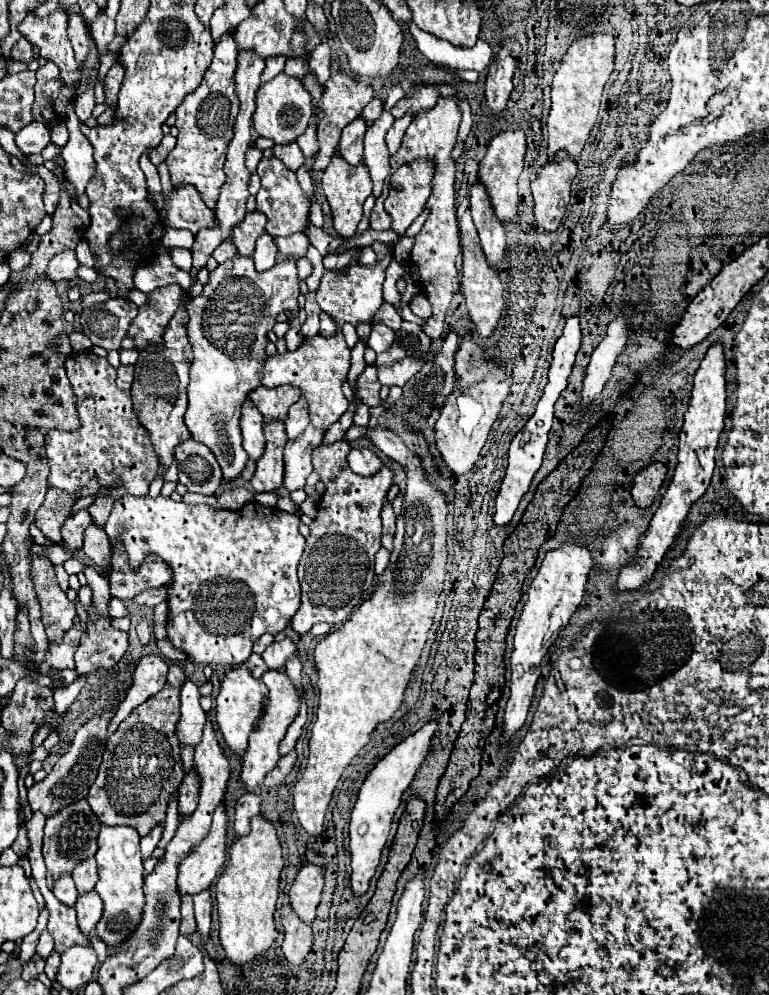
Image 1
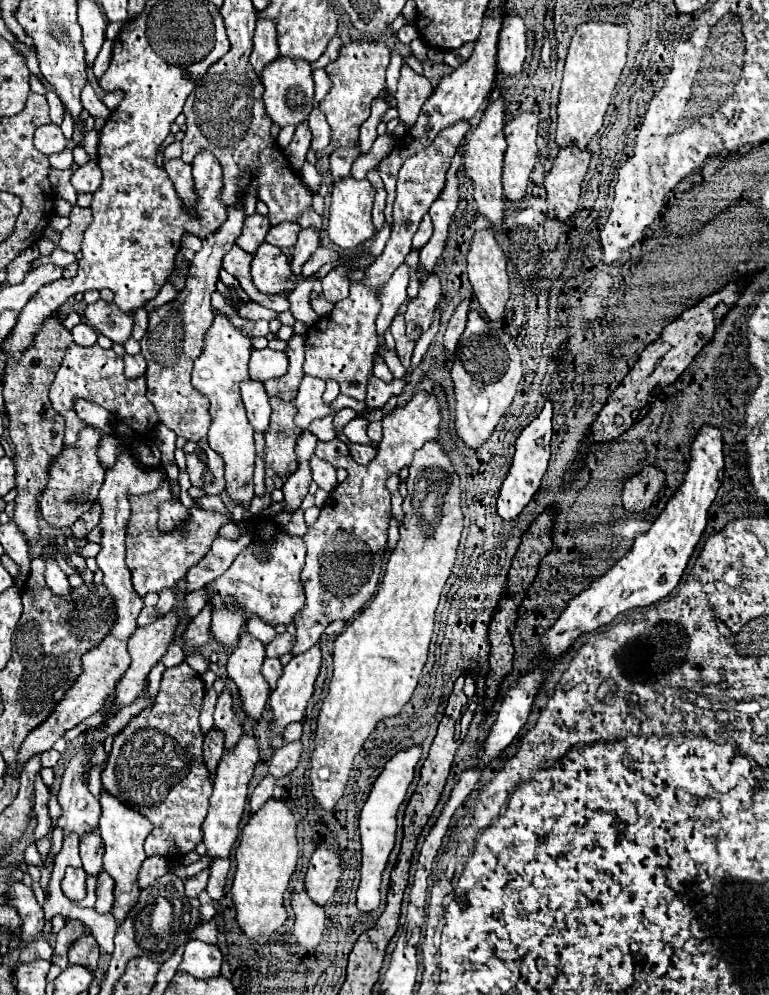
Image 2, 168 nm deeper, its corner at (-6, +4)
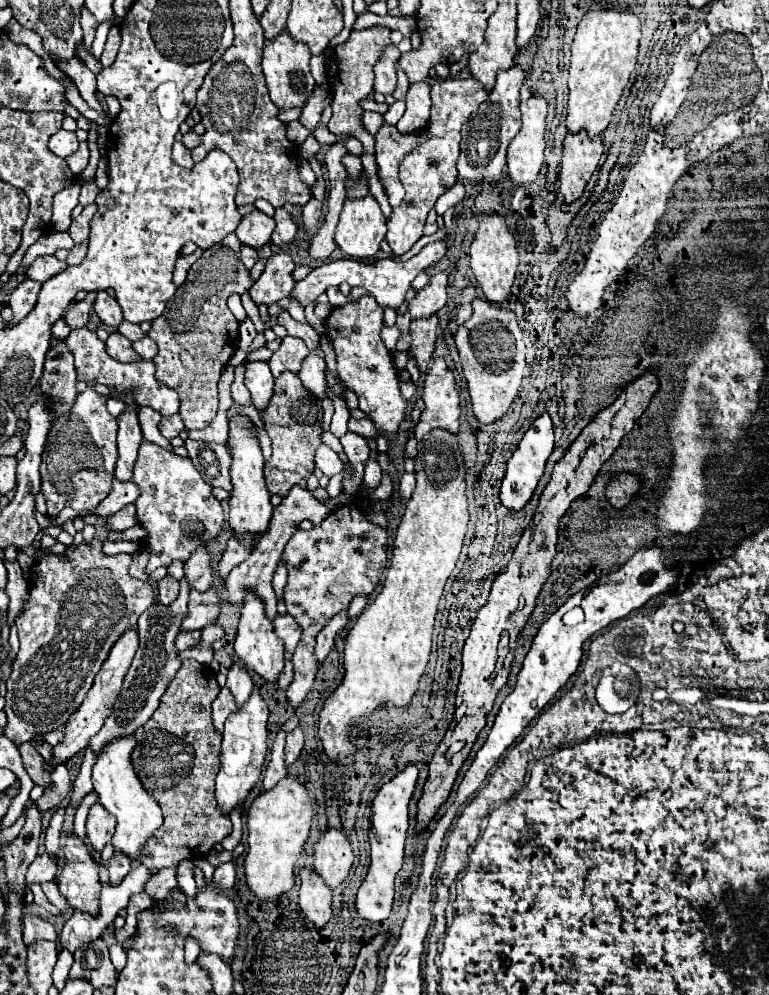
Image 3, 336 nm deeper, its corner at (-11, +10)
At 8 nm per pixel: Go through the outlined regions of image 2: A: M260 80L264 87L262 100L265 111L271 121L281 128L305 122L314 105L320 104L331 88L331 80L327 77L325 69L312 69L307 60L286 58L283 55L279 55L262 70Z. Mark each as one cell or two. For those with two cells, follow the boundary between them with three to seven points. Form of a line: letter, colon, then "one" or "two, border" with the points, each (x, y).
A: two, border (312, 69), (313, 87), (314, 104)

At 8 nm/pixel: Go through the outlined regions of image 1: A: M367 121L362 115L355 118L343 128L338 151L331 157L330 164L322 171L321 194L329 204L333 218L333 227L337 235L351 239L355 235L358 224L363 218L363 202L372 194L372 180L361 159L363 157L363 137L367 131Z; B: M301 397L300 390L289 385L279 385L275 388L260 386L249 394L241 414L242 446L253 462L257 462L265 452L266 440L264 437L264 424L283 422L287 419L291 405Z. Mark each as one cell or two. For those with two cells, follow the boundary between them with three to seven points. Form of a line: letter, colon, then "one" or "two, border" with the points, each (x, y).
A: two, border (338, 151), (349, 163), (360, 163)
B: two, border (247, 399), (262, 416), (264, 423)

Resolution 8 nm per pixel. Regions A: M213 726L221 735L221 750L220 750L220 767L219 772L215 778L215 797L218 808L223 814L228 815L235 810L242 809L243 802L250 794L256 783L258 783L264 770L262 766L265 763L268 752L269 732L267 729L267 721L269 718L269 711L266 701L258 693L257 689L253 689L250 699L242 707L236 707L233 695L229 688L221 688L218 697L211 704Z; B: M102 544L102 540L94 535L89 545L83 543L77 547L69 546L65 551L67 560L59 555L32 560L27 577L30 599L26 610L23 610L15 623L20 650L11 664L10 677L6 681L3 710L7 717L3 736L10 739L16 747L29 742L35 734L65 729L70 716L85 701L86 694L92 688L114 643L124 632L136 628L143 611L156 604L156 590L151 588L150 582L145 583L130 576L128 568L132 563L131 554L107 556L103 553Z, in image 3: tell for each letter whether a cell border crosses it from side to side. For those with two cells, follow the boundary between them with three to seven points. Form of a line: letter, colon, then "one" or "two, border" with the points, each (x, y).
A: two, border (238, 709), (225, 720), (220, 733)
B: one

